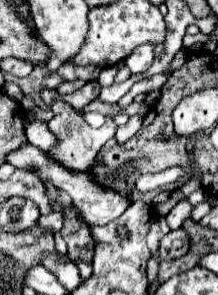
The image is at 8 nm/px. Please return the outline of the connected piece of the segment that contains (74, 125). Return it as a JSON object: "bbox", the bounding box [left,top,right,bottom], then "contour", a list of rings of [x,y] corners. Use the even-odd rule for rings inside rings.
{"bbox":[46,102,118,172],"contour":[[[54,102],[54,104],[52,104],[52,110],[54,110],[56,116],[48,122],[48,128],[50,128],[50,132],[56,136],[56,146],[54,146],[50,152],[46,152],[46,156],[50,156],[50,160],[54,160],[54,162],[60,162],[62,166],[66,166],[66,168],[72,170],[72,172],[86,172],[88,166],[96,162],[96,154],[100,152],[100,148],[102,148],[108,140],[114,138],[116,128],[118,128],[118,124],[114,122],[114,116],[108,116],[102,128],[92,130],[92,128],[84,122],[84,118],[82,118],[72,106],[68,106],[68,104],[64,104],[64,102]]]}

